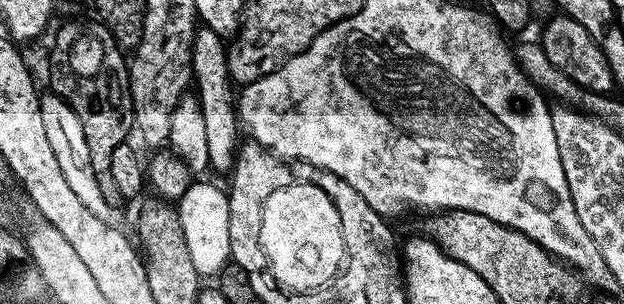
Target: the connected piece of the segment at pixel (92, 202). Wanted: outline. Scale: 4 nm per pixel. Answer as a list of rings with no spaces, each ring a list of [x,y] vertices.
[[[48,91],[47,94],[44,92],[40,96],[39,108],[41,109],[41,121],[44,122],[44,130],[45,134],[48,135],[49,145],[52,146],[53,153],[56,154],[57,165],[60,166],[65,181],[72,187],[73,193],[84,202],[85,207],[99,221],[104,221],[105,225],[109,225],[110,228],[124,232],[127,219],[122,213],[123,209],[109,205],[97,183],[91,164],[88,142],[85,141],[85,133],[80,118],[73,112],[72,107],[53,91]]]

